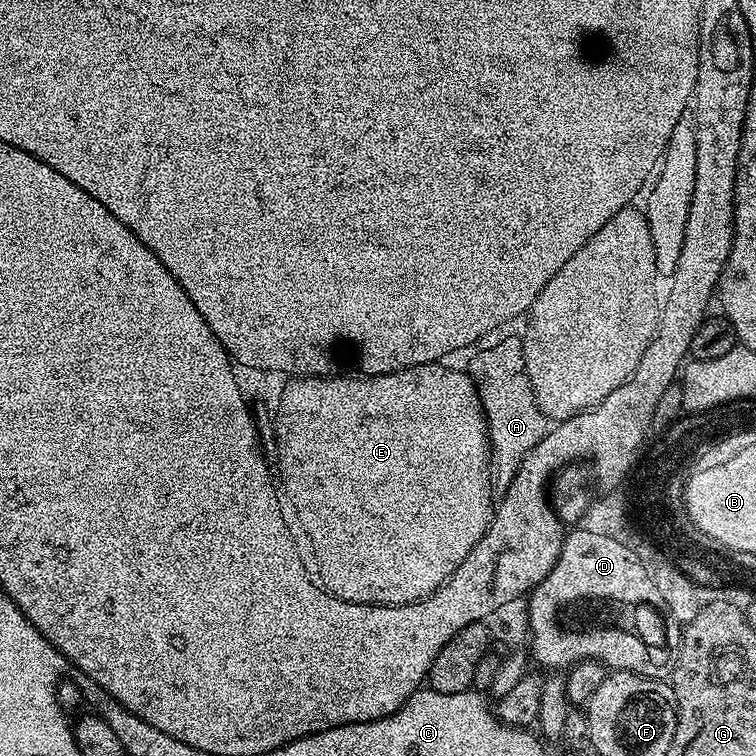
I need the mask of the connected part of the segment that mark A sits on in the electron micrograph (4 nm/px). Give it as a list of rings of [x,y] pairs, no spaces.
[[[492,349],[483,352],[471,363],[472,374],[480,388],[476,393],[486,418],[488,441],[491,446],[492,460],[492,495],[499,498],[510,490],[510,482],[514,482],[514,474],[518,474],[518,466],[522,466],[522,458],[542,442],[547,434],[550,421],[542,414],[538,402],[534,398],[534,390],[528,389],[521,371],[520,358],[512,362],[500,360],[500,352]]]

